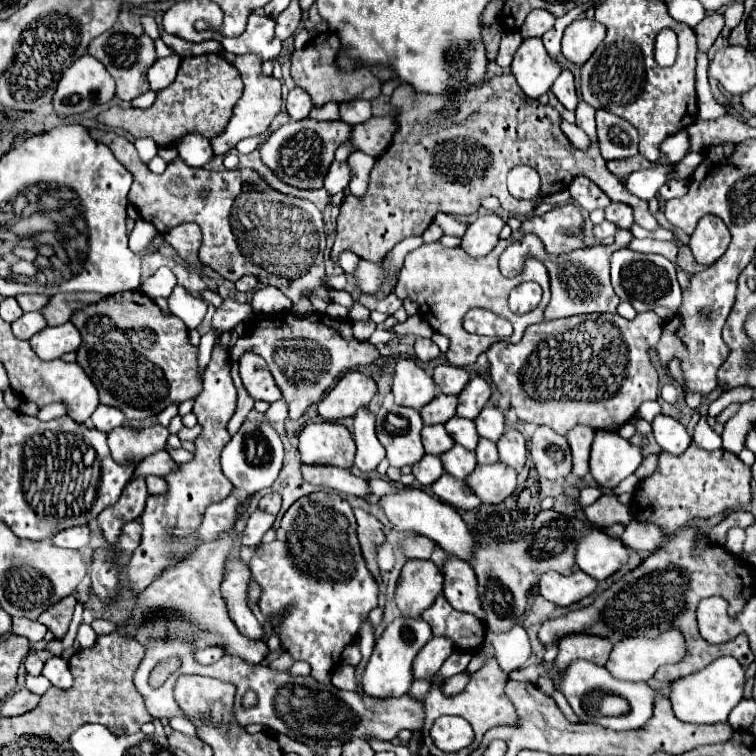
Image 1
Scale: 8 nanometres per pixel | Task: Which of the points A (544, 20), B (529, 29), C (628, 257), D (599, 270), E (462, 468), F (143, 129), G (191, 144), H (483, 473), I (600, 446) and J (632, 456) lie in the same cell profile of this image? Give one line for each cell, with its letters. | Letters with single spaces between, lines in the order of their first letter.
A B
C
D
E
F
G
H
I J

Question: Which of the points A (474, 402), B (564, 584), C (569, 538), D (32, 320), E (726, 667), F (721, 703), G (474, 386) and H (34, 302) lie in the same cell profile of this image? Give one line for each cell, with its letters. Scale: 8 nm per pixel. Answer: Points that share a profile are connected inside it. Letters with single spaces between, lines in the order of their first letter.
A G
B
C
D
E F
H

